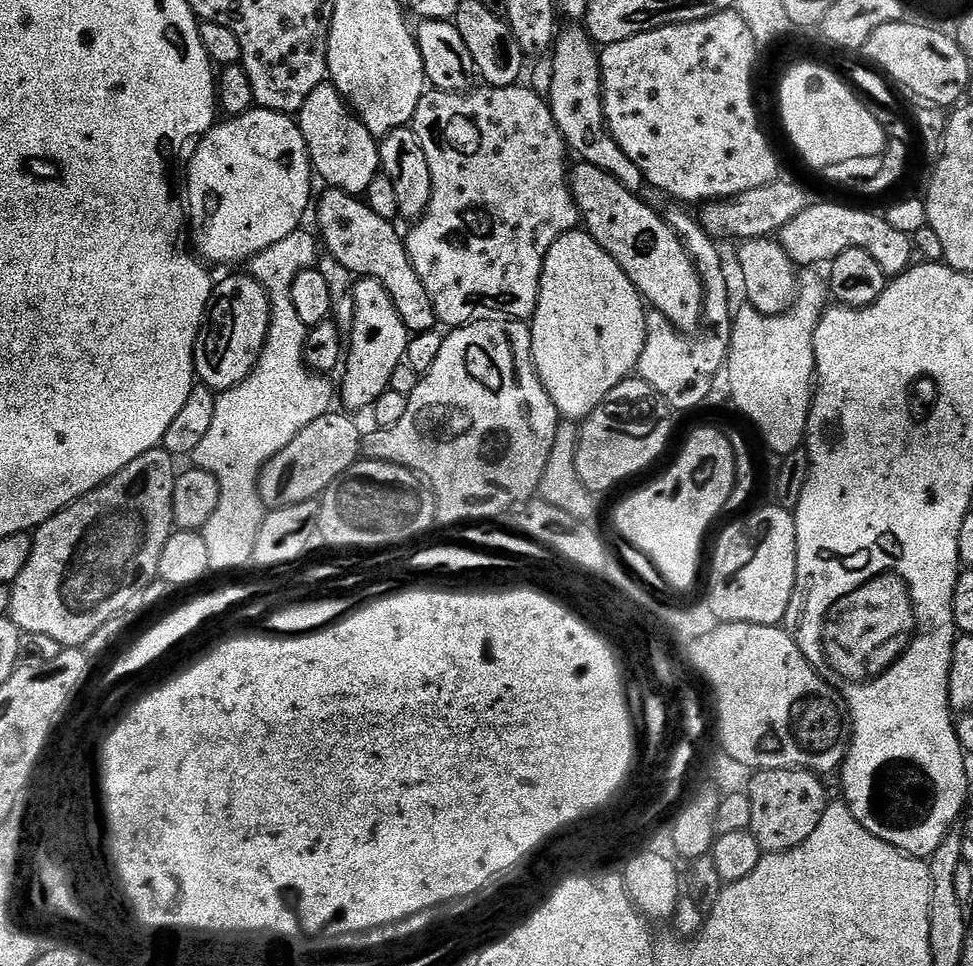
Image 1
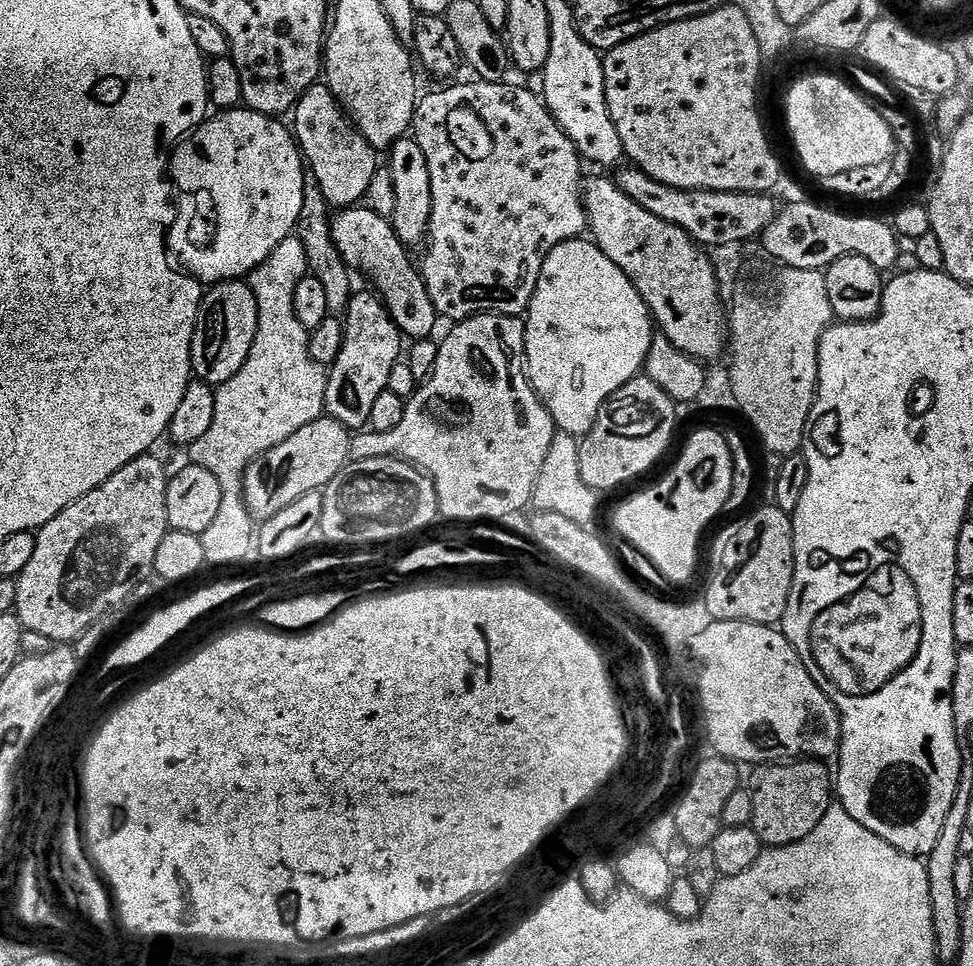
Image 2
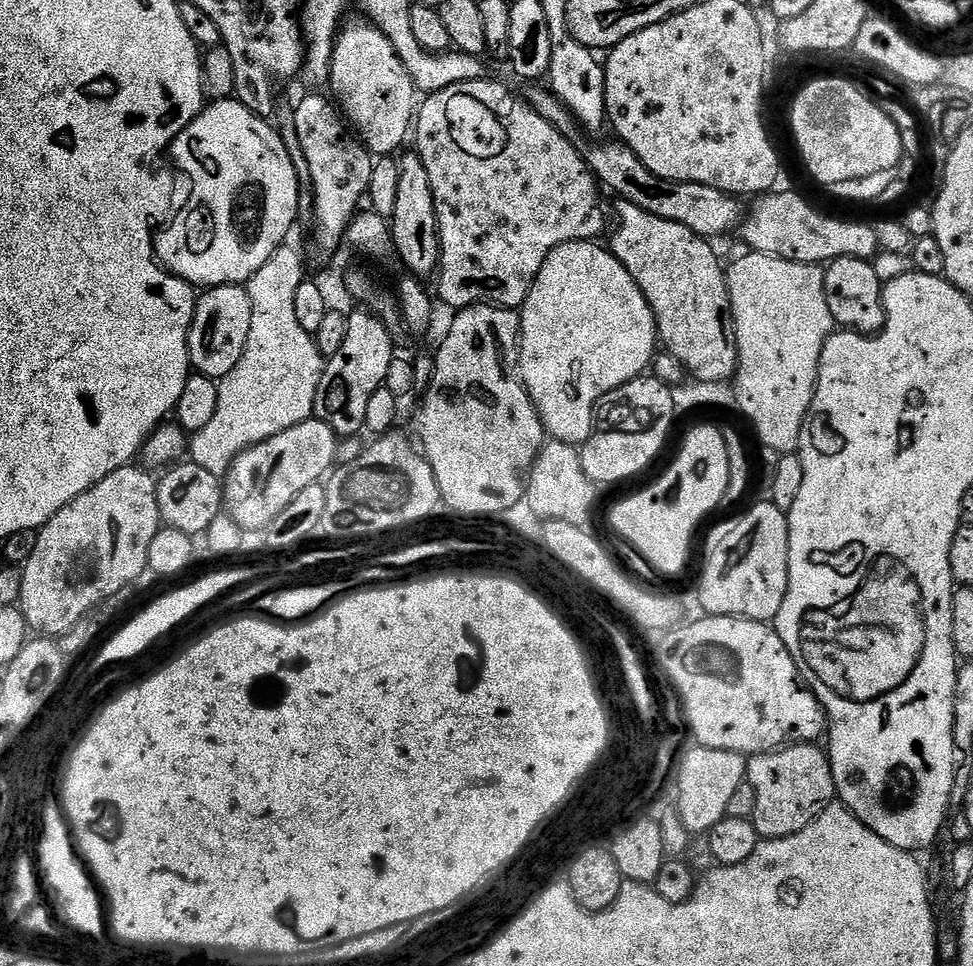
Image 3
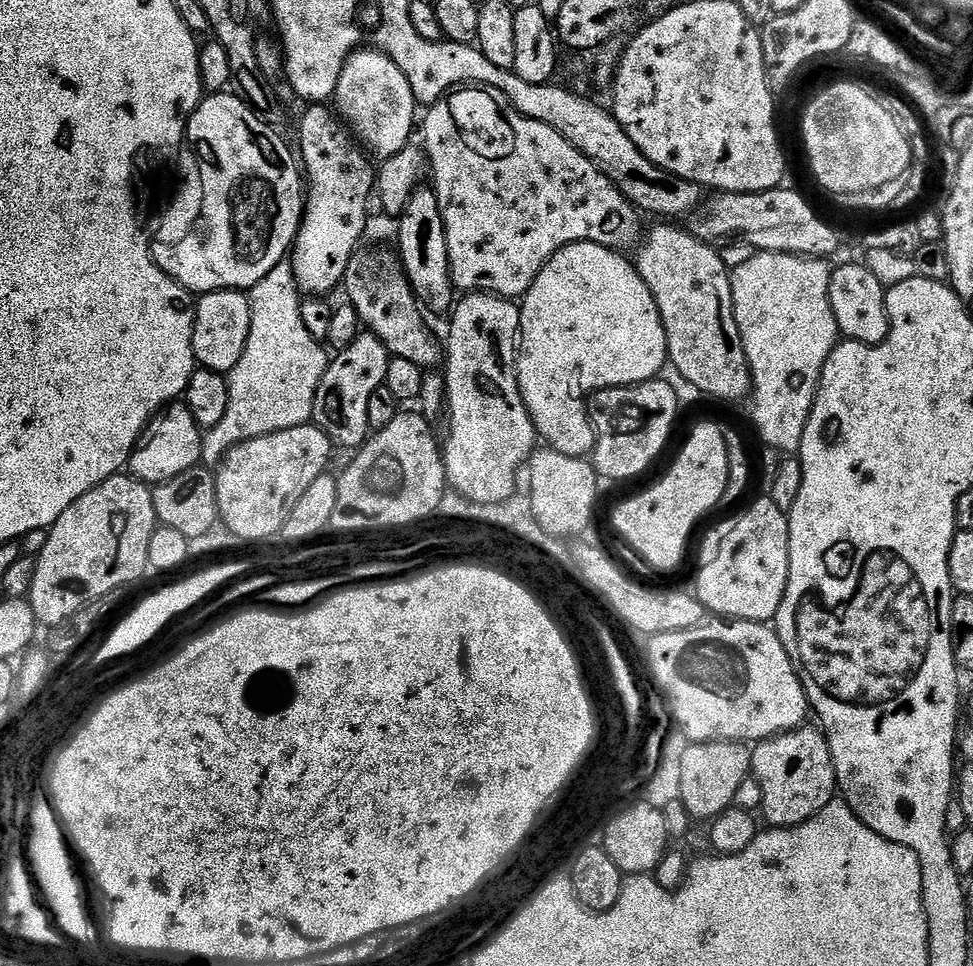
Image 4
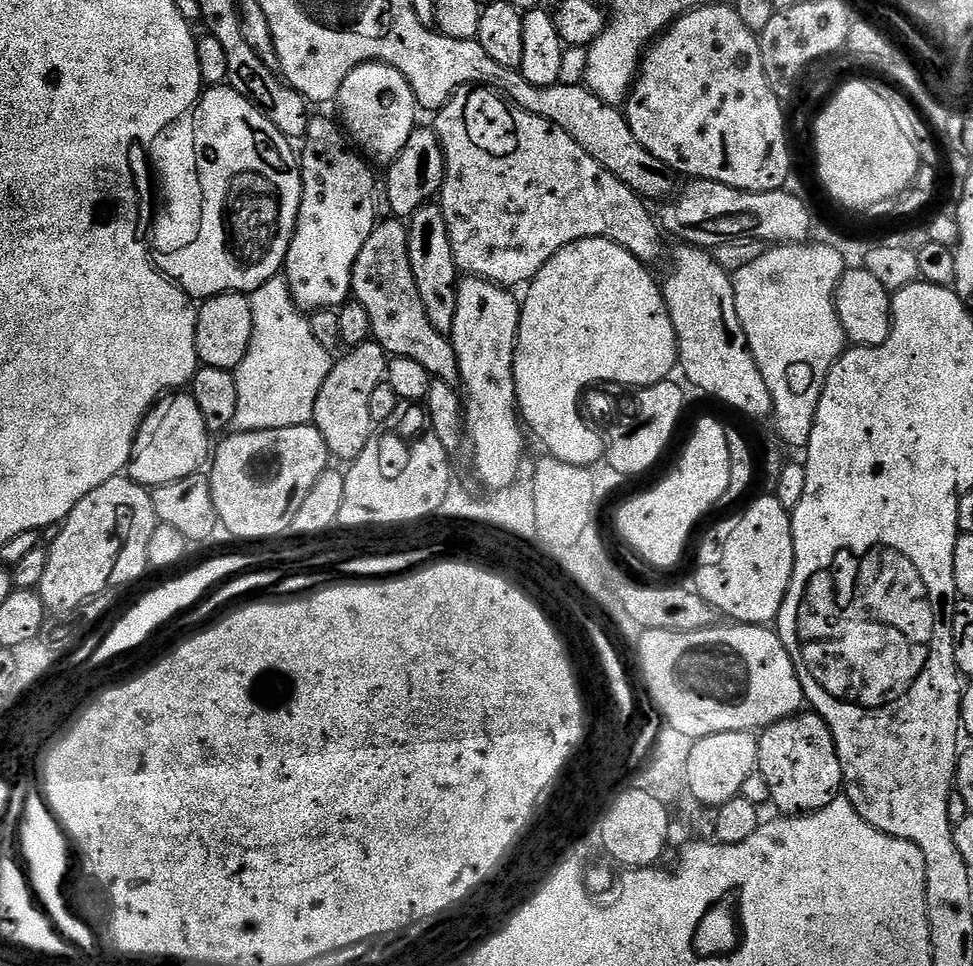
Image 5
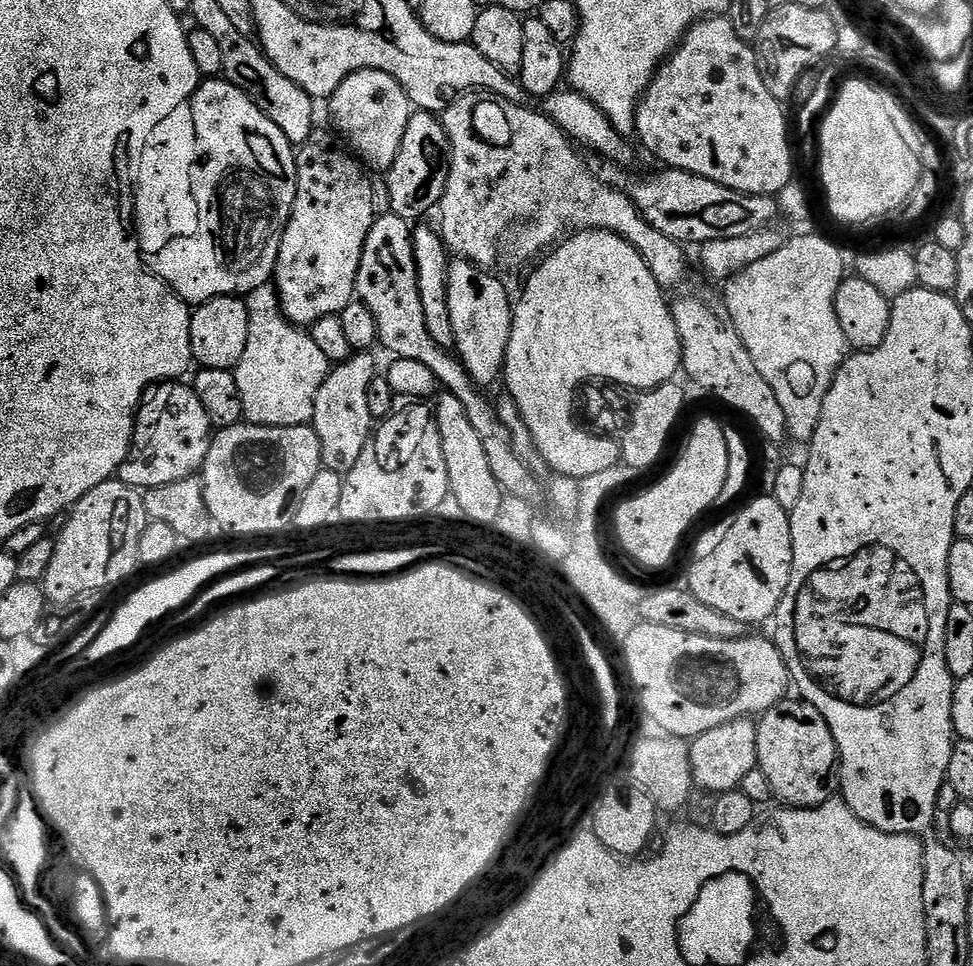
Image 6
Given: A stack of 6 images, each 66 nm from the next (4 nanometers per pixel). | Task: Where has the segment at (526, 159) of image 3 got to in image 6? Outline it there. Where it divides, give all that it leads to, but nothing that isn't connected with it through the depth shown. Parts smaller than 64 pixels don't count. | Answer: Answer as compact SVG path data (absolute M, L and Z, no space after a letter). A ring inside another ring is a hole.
M476 92L461 95L449 104L442 114L442 123L448 135L450 159L446 190L438 205L438 231L449 253L461 260L469 260L479 268L492 270L503 256L509 256L512 260L535 261L541 253L563 241L569 233L597 228L626 238L626 242L630 242L630 246L642 254L646 266L650 266L650 274L654 274L660 288L671 290L683 282L688 272L688 260L684 257L685 245L654 230L654 226L642 218L627 191L619 192L603 184L598 177L591 176L575 152L577 149L573 141L543 111L531 112L528 106L502 100L491 92Z

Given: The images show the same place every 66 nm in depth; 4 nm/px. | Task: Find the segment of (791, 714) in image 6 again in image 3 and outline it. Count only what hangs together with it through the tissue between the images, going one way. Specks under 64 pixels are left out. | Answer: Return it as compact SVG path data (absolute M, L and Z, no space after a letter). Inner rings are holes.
M789 743L774 752L747 757L746 782L754 786L754 814L751 821L754 830L765 840L786 838L806 830L822 810L837 799L836 783L832 773L832 761L819 743Z

